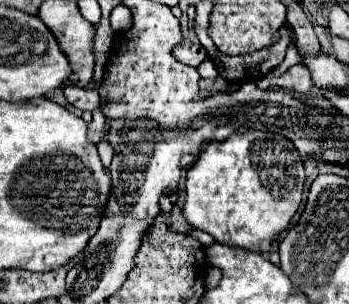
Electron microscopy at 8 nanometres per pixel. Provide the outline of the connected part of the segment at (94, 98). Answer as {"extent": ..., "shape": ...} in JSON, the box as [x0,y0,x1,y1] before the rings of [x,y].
{"extent":[64,86,100,110],"shape":[[[66,86],[64,88],[64,96],[66,100],[80,108],[80,110],[96,110],[100,106],[100,96],[96,90],[88,90],[88,88],[78,88],[78,86]]]}

